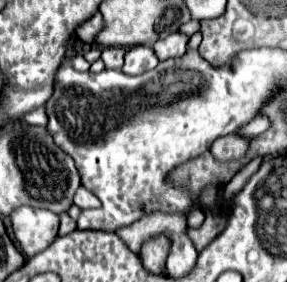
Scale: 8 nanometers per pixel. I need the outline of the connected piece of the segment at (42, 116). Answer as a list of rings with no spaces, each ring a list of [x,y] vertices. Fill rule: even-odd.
[[[38,107],[38,109],[32,109],[24,115],[24,121],[30,123],[30,125],[42,125],[46,127],[48,123],[48,115],[46,115],[46,107]]]

